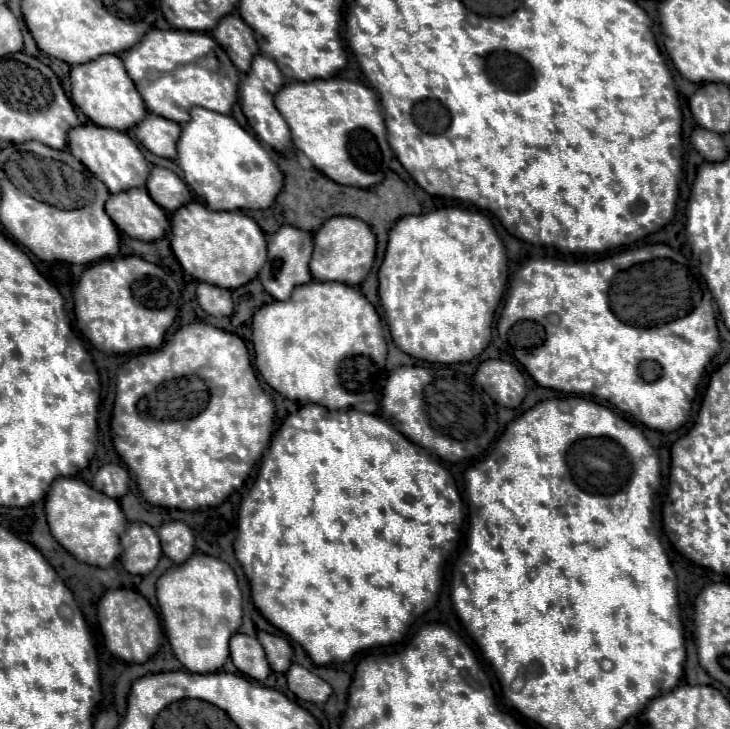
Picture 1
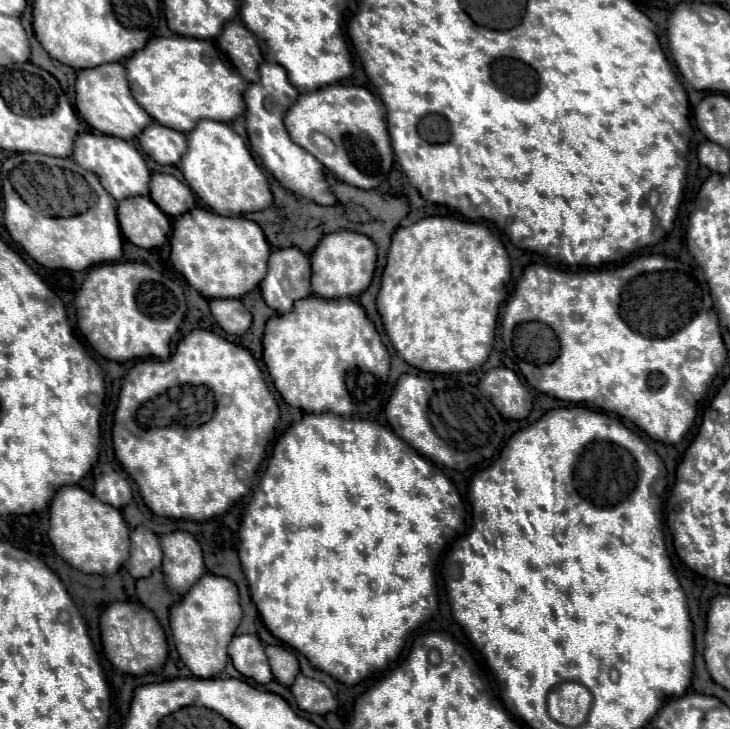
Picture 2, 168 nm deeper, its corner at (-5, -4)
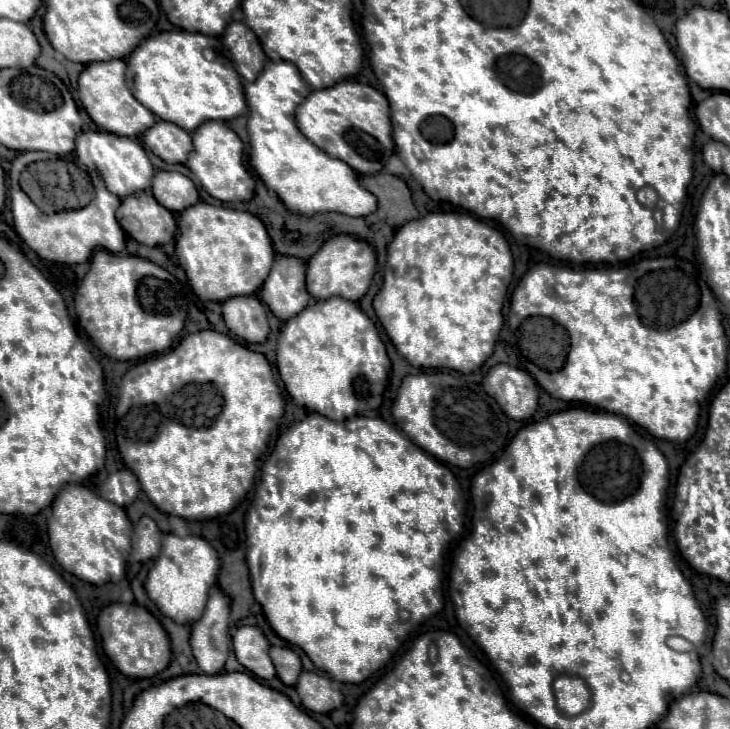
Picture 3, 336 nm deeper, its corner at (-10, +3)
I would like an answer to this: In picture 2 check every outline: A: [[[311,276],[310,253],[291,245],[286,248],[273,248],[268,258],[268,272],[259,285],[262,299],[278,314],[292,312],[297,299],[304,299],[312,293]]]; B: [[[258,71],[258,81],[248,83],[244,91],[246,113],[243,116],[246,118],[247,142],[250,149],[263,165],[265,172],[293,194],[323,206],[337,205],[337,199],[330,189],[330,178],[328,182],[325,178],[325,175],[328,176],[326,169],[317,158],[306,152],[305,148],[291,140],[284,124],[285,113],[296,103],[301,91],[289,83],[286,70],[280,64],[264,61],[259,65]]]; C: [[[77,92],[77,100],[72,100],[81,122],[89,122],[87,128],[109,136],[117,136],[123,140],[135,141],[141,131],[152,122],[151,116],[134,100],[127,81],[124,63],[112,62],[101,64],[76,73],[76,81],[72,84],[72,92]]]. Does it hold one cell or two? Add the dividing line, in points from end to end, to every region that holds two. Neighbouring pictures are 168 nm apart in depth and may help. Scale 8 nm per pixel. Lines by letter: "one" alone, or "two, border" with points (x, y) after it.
A: one
B: one
C: one

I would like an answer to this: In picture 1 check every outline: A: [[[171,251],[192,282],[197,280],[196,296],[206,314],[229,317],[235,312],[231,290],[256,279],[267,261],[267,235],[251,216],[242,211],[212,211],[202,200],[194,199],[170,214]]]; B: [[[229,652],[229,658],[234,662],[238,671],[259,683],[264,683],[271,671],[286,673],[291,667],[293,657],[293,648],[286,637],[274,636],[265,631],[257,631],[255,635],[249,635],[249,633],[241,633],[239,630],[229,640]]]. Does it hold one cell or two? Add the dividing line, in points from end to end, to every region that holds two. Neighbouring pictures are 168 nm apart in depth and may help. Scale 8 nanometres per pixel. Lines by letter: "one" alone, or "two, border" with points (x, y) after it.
A: two, border (199, 283), (209, 283), (227, 288), (230, 291)
B: two, border (256, 634), (264, 652), (271, 670)

